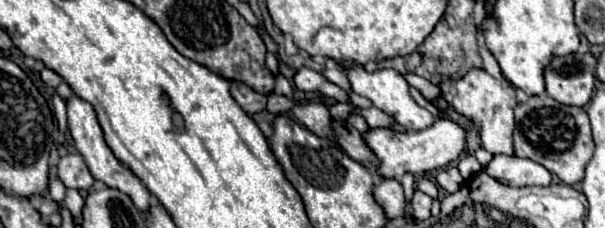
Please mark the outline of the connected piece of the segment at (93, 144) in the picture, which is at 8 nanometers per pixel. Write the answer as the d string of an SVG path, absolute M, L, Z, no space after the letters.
M70 96L70 98L66 100L66 106L68 106L68 128L70 128L70 134L72 134L72 130L74 130L74 138L72 138L72 140L74 140L74 144L76 144L76 150L80 150L80 154L82 154L86 166L90 168L94 180L100 180L100 182L104 182L106 186L118 188L120 192L128 194L128 196L134 200L134 204L136 204L142 212L146 212L148 206L150 206L150 192L148 192L148 188L142 184L142 180L140 180L128 166L124 166L120 160L116 160L116 156L112 154L112 150L108 148L108 144L106 144L106 140L104 140L104 134L102 134L102 128L100 128L98 120L96 120L96 114L94 114L92 104L86 102L86 100L82 100L82 98L78 98L78 96Z

